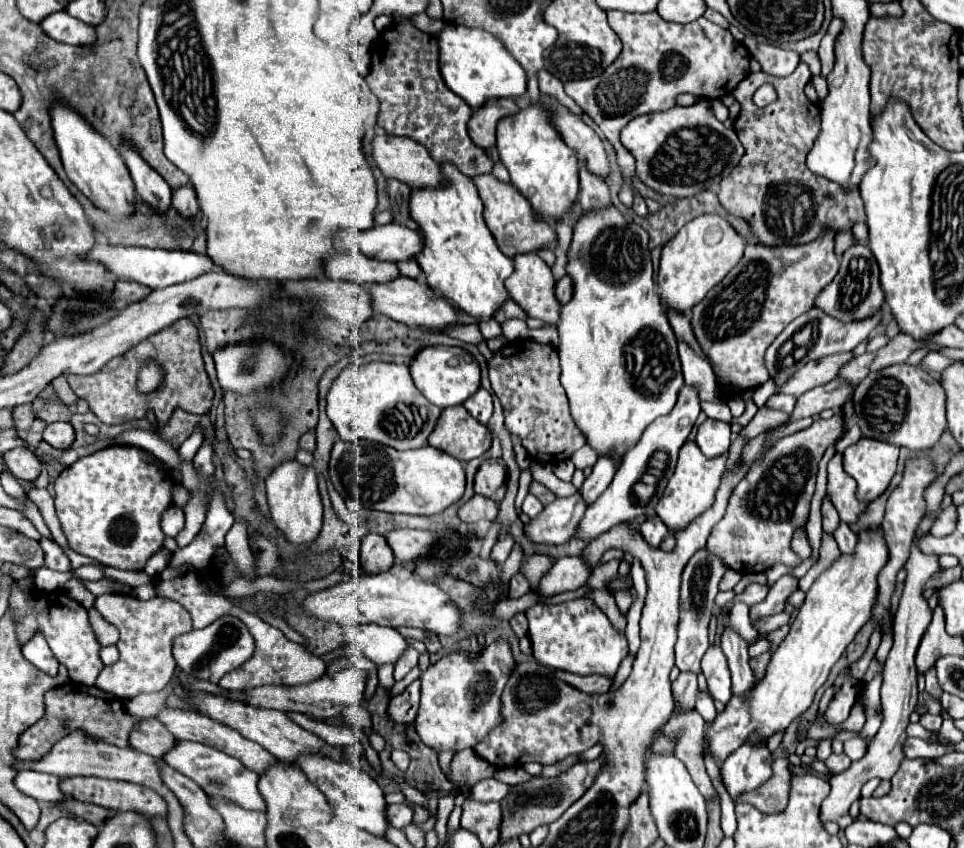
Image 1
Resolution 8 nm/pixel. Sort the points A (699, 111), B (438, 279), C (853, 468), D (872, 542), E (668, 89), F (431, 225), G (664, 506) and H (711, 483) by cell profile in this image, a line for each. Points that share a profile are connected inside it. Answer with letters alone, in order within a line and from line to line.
A
B F
C
D
E
G H

